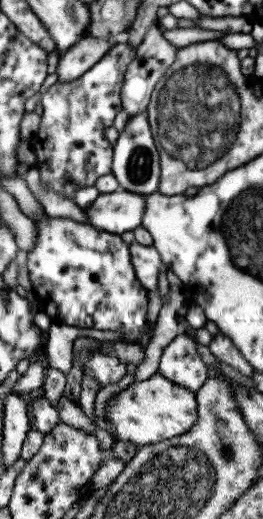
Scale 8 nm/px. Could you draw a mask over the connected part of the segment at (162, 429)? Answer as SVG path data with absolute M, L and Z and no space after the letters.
M156 373L145 381L133 381L125 389L111 395L103 418L110 423L108 432L111 432L114 442L123 440L139 448L185 435L196 423L196 406L194 392Z

